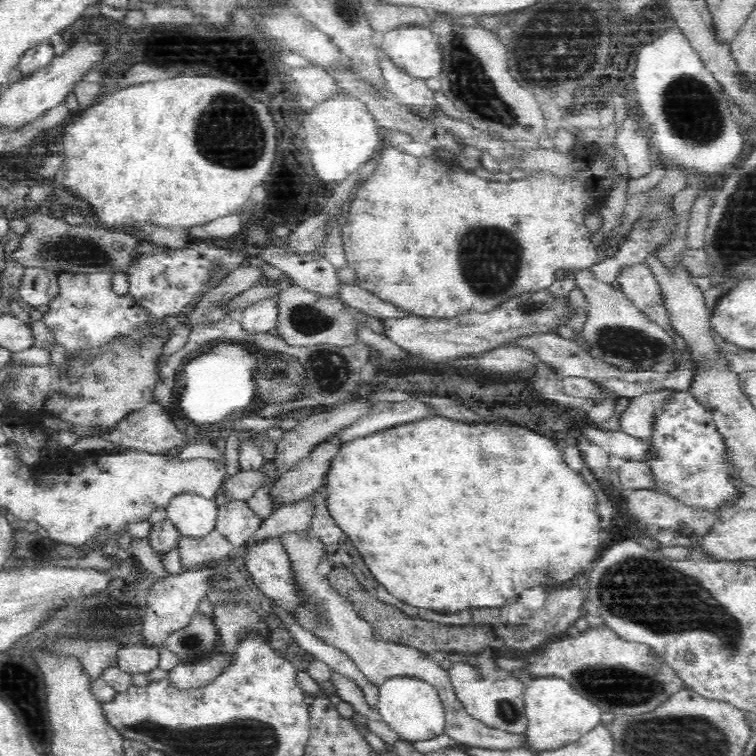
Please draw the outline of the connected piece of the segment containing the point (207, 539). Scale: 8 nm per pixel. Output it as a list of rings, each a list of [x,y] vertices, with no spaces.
[[[215,528],[204,536],[179,536],[179,554],[184,567],[193,567],[210,559],[227,556],[233,549],[232,543]]]

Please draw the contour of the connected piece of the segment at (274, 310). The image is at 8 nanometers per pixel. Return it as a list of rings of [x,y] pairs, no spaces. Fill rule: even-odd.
[[[278,295],[264,297],[237,315],[238,321],[249,332],[275,331],[278,321]]]

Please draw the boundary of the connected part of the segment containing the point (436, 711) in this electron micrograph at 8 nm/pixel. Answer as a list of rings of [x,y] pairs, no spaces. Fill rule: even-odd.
[[[393,676],[377,686],[381,720],[406,741],[432,740],[445,732],[445,708],[438,689],[416,676]]]

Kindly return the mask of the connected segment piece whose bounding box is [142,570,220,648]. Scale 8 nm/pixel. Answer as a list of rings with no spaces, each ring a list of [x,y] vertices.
[[[211,570],[206,572],[186,572],[159,578],[146,595],[146,612],[142,618],[142,626],[146,644],[160,648],[164,645],[165,636],[184,628],[191,622],[197,612],[197,605],[210,590],[209,584],[216,575]]]

